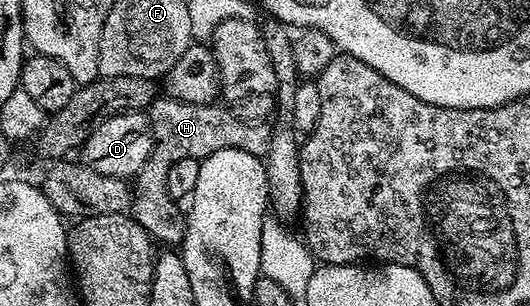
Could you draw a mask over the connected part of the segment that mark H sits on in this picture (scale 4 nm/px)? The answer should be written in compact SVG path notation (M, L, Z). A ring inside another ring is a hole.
M157 98L146 110L152 125L153 146L145 164L131 181L130 216L138 226L142 226L142 230L148 232L157 245L180 246L184 243L185 213L178 201L168 196L166 190L166 174L170 174L170 166L174 166L174 162L182 158L205 160L214 154L214 150L246 150L246 154L261 158L268 155L273 125L268 122L242 122L242 118L238 118L227 107L219 108L218 105L216 102L191 104L171 98Z

